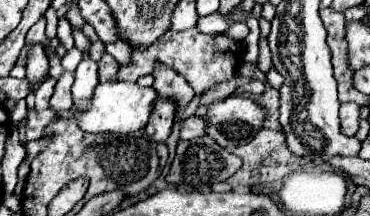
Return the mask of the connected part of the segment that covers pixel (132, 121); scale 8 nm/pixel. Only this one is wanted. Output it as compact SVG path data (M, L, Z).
M104 82L96 86L96 98L88 108L88 112L84 112L82 116L76 116L76 120L78 120L78 126L82 126L86 132L134 134L146 128L156 98L158 98L158 92L152 86L142 88L138 84L128 84L128 82Z

